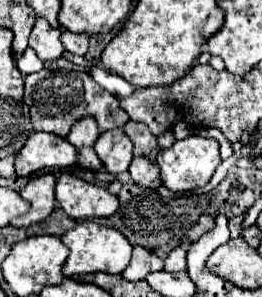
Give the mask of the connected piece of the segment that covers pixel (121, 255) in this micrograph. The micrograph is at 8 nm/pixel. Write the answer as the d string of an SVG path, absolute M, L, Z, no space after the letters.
M83 221L77 227L69 229L63 237L61 237L63 245L69 249L69 257L63 265L63 275L65 277L73 277L73 275L83 275L83 273L123 273L123 269L129 265L131 259L131 243L117 231L117 229L109 229L105 225L93 223L93 221Z

